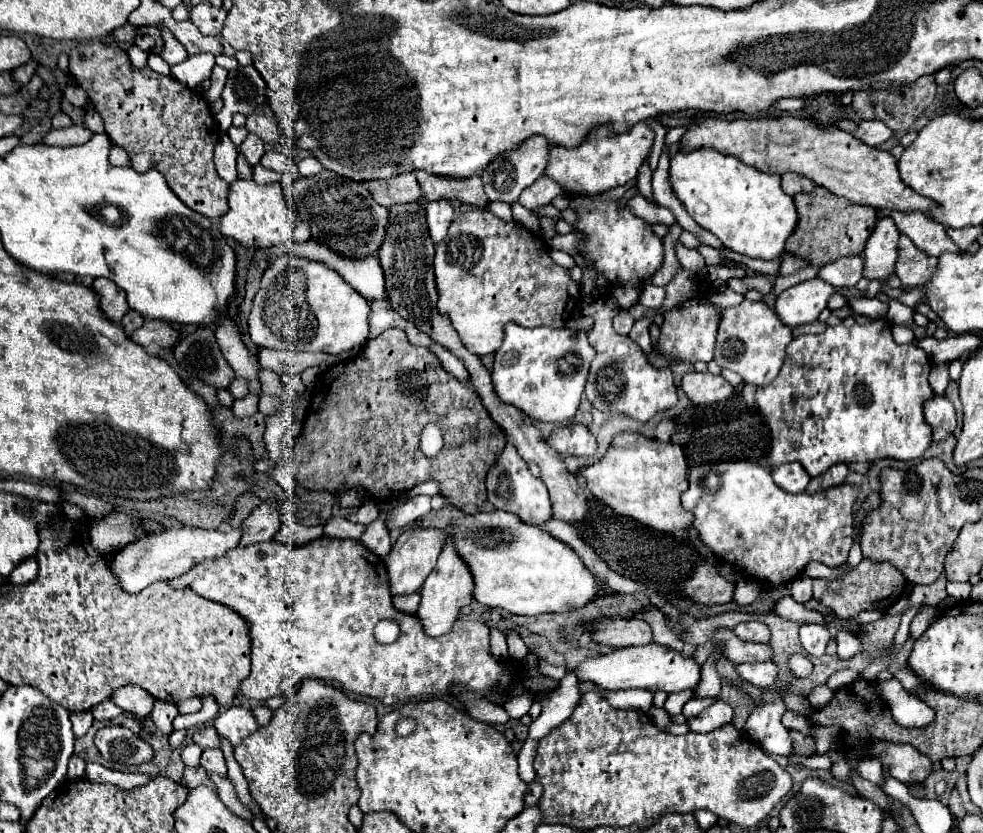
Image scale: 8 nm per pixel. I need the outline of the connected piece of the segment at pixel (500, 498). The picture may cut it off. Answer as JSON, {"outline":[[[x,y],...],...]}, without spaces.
{"outline":[[[506,442],[504,450],[496,456],[494,466],[490,466],[488,476],[486,476],[486,490],[488,490],[488,502],[498,508],[512,512],[520,516],[524,522],[530,524],[542,524],[548,518],[552,518],[552,506],[548,498],[548,488],[540,478],[534,478],[528,470],[528,464],[520,458],[520,454]]]}

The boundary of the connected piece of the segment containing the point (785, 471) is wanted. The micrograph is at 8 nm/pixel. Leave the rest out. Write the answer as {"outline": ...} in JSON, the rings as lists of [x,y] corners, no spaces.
{"outline":[[[792,462],[792,464],[786,464],[786,466],[776,466],[772,470],[772,478],[782,490],[786,490],[790,494],[804,492],[808,482],[810,482],[810,476],[806,474],[806,470],[802,470],[800,462]]]}

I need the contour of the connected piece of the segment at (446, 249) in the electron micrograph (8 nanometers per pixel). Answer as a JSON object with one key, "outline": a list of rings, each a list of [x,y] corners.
{"outline":[[[486,208],[468,210],[450,224],[446,238],[436,246],[434,274],[440,292],[438,310],[450,316],[452,326],[460,334],[462,344],[476,356],[494,354],[498,346],[502,346],[504,326],[508,322],[516,322],[520,326],[530,326],[530,328],[566,326],[566,320],[570,320],[580,300],[580,286],[572,280],[570,270],[552,262],[548,254],[548,246],[540,236],[528,232],[522,224],[514,220],[506,222],[494,216]]]}

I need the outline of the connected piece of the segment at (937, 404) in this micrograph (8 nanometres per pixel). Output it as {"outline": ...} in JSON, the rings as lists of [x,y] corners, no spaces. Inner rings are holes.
{"outline":[[[936,396],[934,400],[928,400],[924,406],[926,422],[932,426],[932,440],[942,442],[948,438],[956,428],[956,414],[954,404],[946,396]]]}

